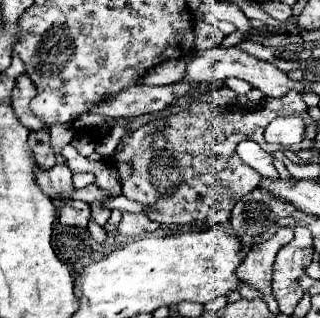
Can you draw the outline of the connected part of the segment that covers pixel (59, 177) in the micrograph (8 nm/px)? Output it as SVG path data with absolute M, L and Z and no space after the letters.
M55 165L49 171L35 167L35 177L39 187L55 201L67 201L67 197L75 191L73 187L73 173L67 165Z

